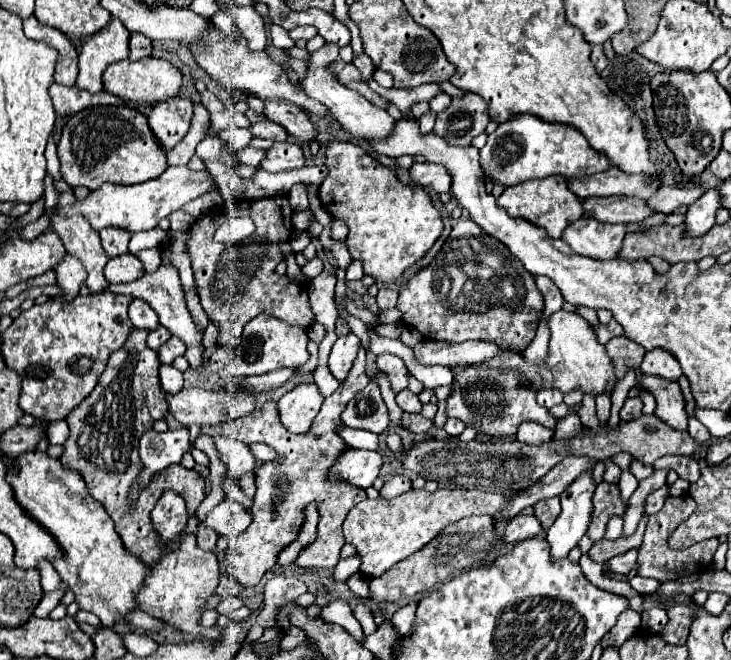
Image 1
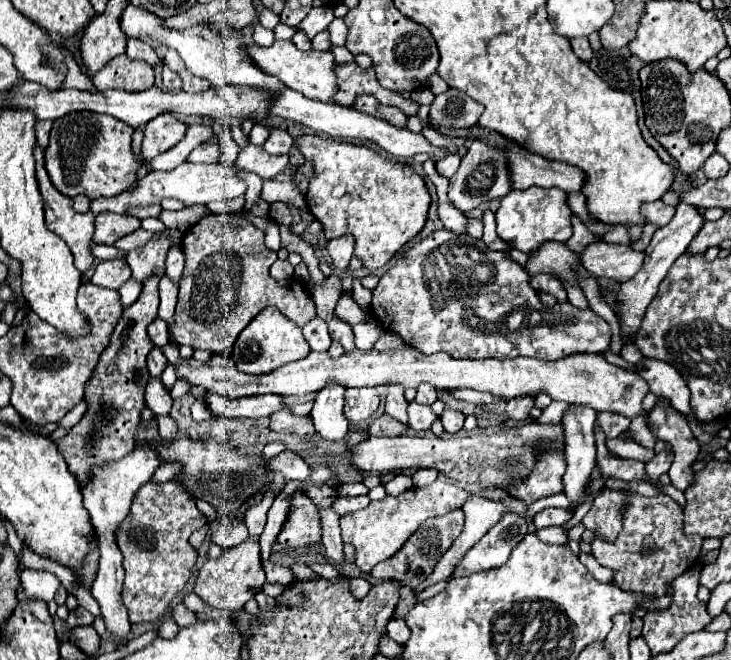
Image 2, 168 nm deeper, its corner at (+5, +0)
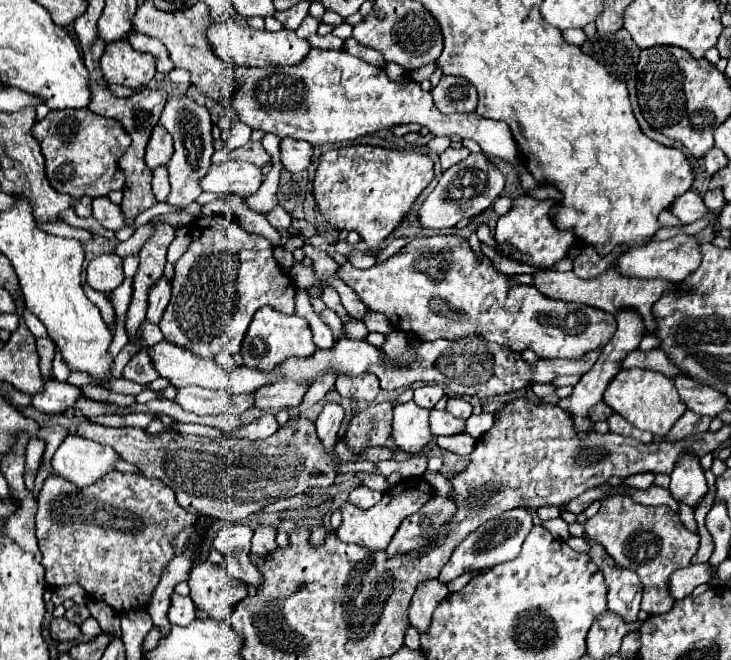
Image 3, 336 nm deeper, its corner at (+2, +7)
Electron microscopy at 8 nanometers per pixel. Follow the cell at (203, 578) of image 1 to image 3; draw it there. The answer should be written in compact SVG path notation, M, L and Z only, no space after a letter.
M114 471L98 481L98 485L74 489L74 485L70 485L64 477L50 475L40 491L36 513L36 539L44 555L42 565L46 569L46 583L52 587L78 583L88 595L104 599L118 613L144 609L160 583L164 567L176 557L172 547L174 537L182 529L192 527L196 519L196 513L180 507L174 491L154 477Z

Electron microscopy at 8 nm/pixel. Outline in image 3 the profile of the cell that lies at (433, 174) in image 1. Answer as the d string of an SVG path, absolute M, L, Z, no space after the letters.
M446 149L442 155L440 155L440 165L442 165L442 171L446 171L446 169L450 169L452 165L456 165L456 163L460 163L460 161L464 161L466 157L470 155L470 151L468 149Z

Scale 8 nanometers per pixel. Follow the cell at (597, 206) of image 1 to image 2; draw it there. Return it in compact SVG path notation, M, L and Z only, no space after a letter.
M657 200L657 202L645 204L643 216L647 216L647 220L649 220L651 224L665 226L665 224L671 222L671 216L675 216L675 206L665 206L661 200Z

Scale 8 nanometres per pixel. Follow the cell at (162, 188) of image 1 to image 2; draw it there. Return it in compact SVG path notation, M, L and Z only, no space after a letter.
M185 162L169 172L155 172L151 170L141 182L135 192L123 192L115 198L97 198L91 202L91 212L117 212L127 214L129 206L147 206L147 204L159 204L163 198L177 198L185 204L209 204L209 202L227 202L233 198L243 196L247 190L247 184L235 174L233 168L227 168L223 164L193 164Z

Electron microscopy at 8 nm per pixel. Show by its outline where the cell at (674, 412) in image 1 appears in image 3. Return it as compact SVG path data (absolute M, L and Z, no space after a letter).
M682 453L670 473L670 491L678 501L686 501L686 505L694 507L706 493L706 477L700 465L700 459L694 453Z

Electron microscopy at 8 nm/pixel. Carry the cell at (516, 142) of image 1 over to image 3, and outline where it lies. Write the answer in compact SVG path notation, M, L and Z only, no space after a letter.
M482 151L470 153L468 159L464 159L458 165L452 165L448 171L442 173L436 189L428 195L422 209L418 211L420 225L430 229L454 227L460 219L464 217L470 219L488 209L494 203L494 199L502 193L502 189L504 189L504 175L500 173L500 169L494 167Z

